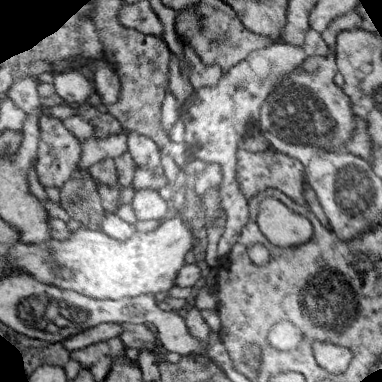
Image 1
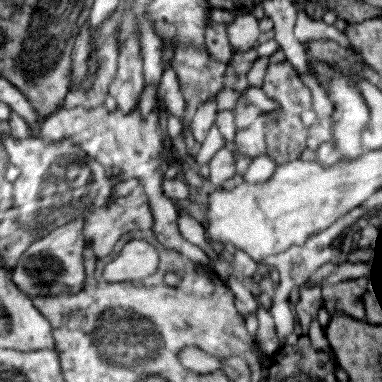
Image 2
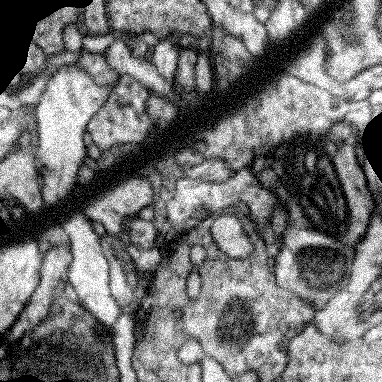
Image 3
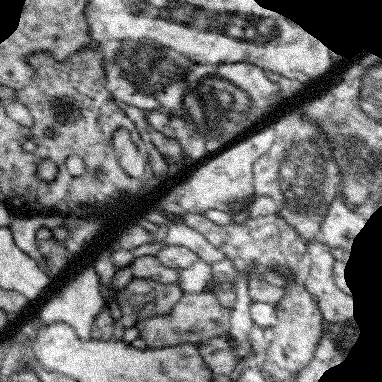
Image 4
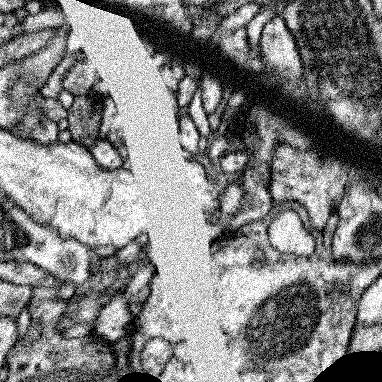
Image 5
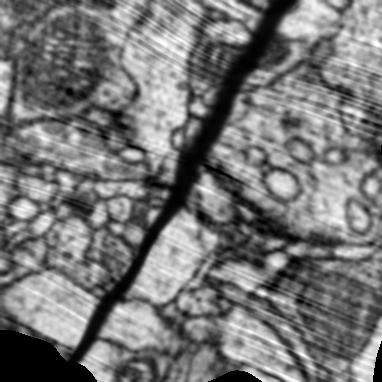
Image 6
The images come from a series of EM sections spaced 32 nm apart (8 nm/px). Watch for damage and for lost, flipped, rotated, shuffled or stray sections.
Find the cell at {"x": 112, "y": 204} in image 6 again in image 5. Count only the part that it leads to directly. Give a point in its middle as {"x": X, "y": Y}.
{"x": 185, "y": 92}

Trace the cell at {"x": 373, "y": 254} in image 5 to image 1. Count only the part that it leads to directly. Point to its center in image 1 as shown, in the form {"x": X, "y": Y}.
{"x": 349, "y": 191}

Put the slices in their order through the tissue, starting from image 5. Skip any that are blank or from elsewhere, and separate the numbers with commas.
5, 2, 1, 3, 4, 6

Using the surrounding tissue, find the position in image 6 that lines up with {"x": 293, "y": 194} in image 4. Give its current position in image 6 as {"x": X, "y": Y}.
{"x": 65, "y": 83}

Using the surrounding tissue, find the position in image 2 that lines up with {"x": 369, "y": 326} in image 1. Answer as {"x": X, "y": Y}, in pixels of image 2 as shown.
{"x": 99, "y": 372}

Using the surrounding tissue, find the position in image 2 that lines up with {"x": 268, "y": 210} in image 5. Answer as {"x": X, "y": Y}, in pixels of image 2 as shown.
{"x": 156, "y": 240}

